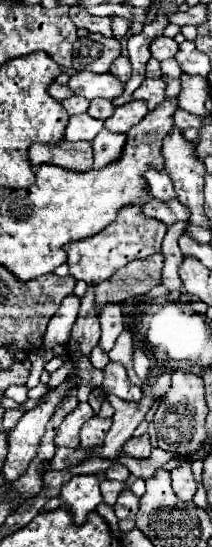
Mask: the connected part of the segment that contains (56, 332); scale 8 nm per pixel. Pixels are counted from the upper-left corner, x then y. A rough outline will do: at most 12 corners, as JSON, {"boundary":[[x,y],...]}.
{"boundary":[[68,296],[50,320],[42,348],[66,344],[80,300]]}

